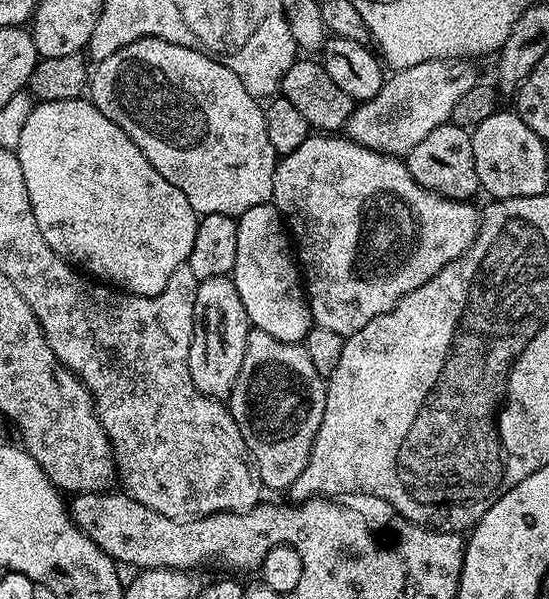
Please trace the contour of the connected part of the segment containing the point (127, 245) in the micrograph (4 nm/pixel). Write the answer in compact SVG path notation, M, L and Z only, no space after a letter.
M85 97L38 102L20 132L16 153L20 168L24 168L24 184L28 184L28 200L32 200L40 236L52 252L76 264L79 271L127 294L156 296L172 280L172 272L189 263L199 214L176 184L168 184L148 164L148 156L136 148L128 132L112 124L93 102Z

